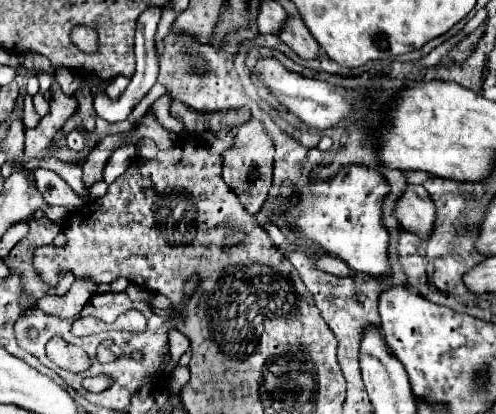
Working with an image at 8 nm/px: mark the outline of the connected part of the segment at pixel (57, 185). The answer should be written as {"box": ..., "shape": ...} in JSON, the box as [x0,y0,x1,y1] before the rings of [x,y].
{"box":[36,168,82,206],"shape":[[[36,168],[36,184],[40,192],[44,194],[44,200],[52,206],[74,206],[74,198],[78,200],[78,206],[82,206],[82,198],[72,192],[68,182],[64,182],[56,172]]]}

